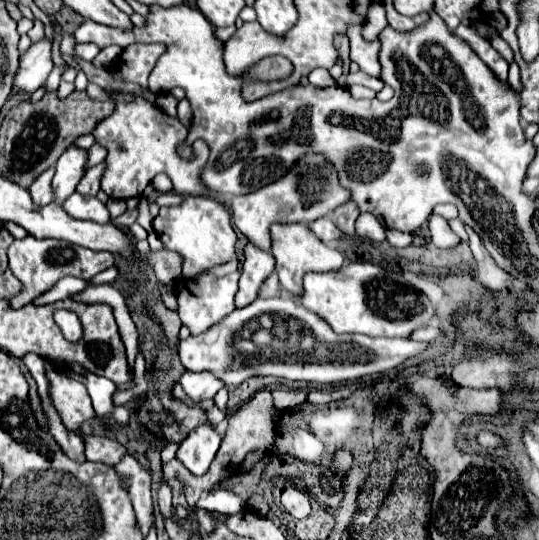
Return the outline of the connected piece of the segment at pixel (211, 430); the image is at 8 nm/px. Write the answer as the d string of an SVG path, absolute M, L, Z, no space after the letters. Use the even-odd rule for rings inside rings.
M202 424L188 434L176 452L180 460L194 476L206 474L210 462L214 460L222 442L222 434L212 424Z

